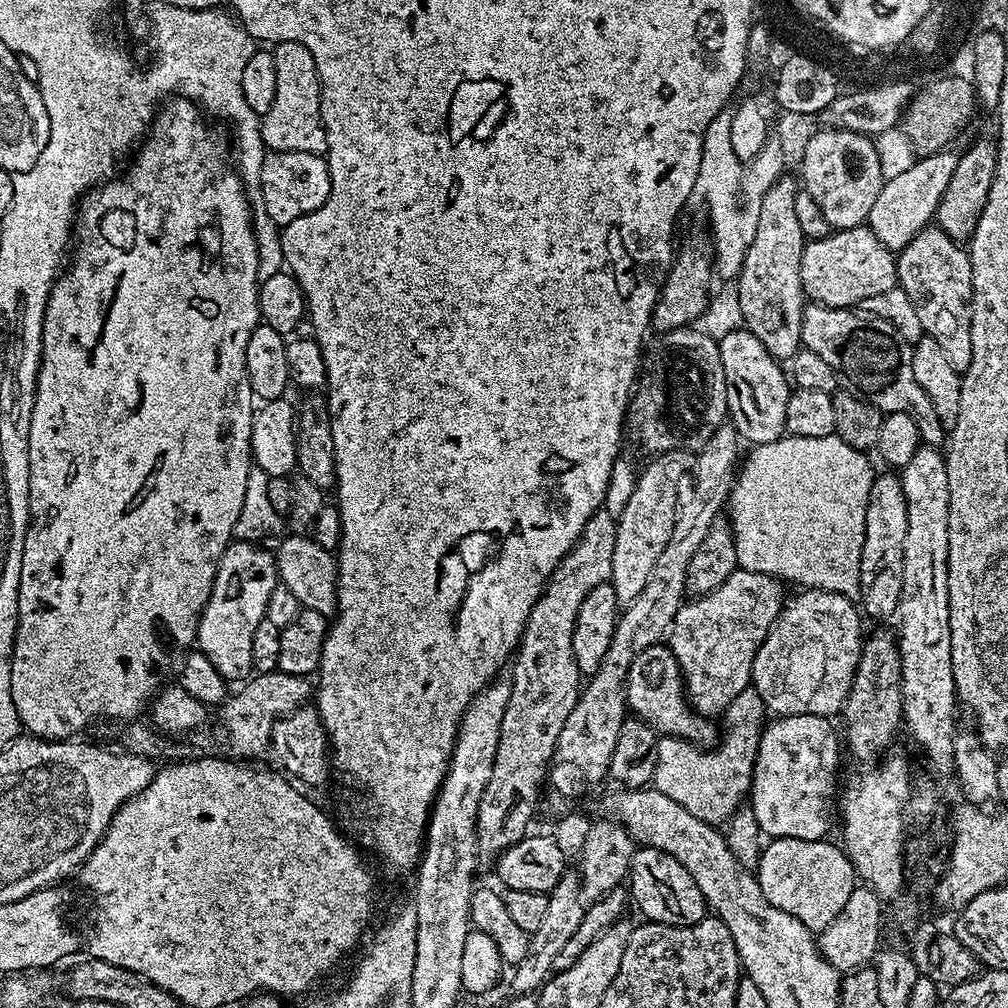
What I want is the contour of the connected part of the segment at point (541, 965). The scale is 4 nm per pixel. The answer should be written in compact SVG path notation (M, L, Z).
M566 870L548 895L545 917L541 925L533 929L526 958L515 965L510 980L510 992L513 995L533 995L547 983L554 970L554 960L562 952L570 937L578 930L578 925L584 917L585 901L581 894L580 875L577 871Z

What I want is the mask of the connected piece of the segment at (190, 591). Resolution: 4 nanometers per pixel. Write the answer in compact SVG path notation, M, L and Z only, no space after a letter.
M172 98L172 99L169 99L169 100L168 100L168 101L167 101L167 103L168 103L168 102L169 102L169 104L168 104L168 105L166 105L166 106L165 106L165 104L164 104L164 105L163 105L163 107L161 107L161 108L160 108L160 109L159 109L159 111L157 111L157 112L156 112L156 114L155 114L155 119L154 119L154 120L153 120L153 121L152 121L152 123L151 123L151 125L150 125L150 134L148 134L148 135L145 135L145 136L144 136L144 137L143 137L143 140L142 140L142 143L141 143L141 144L140 144L140 145L139 145L139 147L137 147L137 148L136 148L136 149L135 149L135 151L136 151L136 150L137 150L137 152L136 152L136 157L134 157L134 158L133 158L133 160L132 160L132 165L130 165L130 166L129 166L129 168L128 168L128 169L126 169L126 170L125 170L125 172L124 172L124 176L123 176L123 172L122 172L122 174L120 174L120 175L117 175L117 176L116 176L116 177L115 177L115 178L112 178L112 179L109 179L109 180L108 180L108 181L107 181L107 183L105 183L105 184L104 184L104 185L103 185L103 187L100 187L100 186L97 186L97 187L95 187L95 188L93 188L93 189L91 189L91 190L89 190L89 191L87 191L87 192L85 192L85 193L84 193L84 195L83 195L83 196L81 196L81 198L80 198L80 203L79 203L79 205L78 205L78 207L77 207L77 210L76 210L76 215L75 215L75 217L74 217L74 247L73 247L73 248L72 248L72 249L71 249L71 252L72 252L72 251L73 251L73 252L72 252L72 265L70 265L70 266L69 266L69 268L68 268L68 272L67 272L67 268L66 268L66 270L64 270L64 271L61 271L61 272L60 272L60 273L59 273L59 275L57 275L57 278L56 278L56 283L55 283L55 284L53 284L53 285L52 285L52 289L51 289L51 290L50 290L50 294L49 294L49 295L48 295L48 301L47 301L47 302L46 302L46 310L45 310L45 311L44 311L44 321L43 321L43 322L42 322L42 330L41 330L41 331L40 331L40 369L39 369L39 370L38 370L38 374L37 374L37 375L36 375L36 378L35 378L35 381L34 381L34 395L33 395L33 397L32 397L32 421L31 421L31 422L30 422L30 434L29 434L29 435L28 435L28 436L27 436L27 437L26 437L26 456L27 456L27 459L28 459L28 461L27 461L27 464L26 464L26 512L27 512L27 515L28 515L28 516L29 516L29 517L30 517L30 521L29 521L29 522L28 522L28 523L27 523L27 526L26 526L26 531L25 531L25 534L24 534L24 549L23 549L23 550L22 550L22 570L21 570L21 571L20 571L20 581L19 581L19 582L18 582L18 618L17 618L17 619L16 619L16 637L14 637L14 646L13 646L13 647L12 647L12 669L11 669L11 670L10 670L10 698L14 698L14 710L16 710L16 711L17 711L17 712L18 712L18 718L19 718L19 719L20 719L20 726L21 726L21 729L23 729L23 731L24 731L24 732L25 732L25 733L28 733L28 734L31 734L31 735L33 735L33 736L39 736L39 737L40 737L40 739L42 739L42 740L67 740L67 739L69 739L69 738L72 738L72 737L75 737L75 736L76 736L76 735L77 735L77 734L80 734L80 733L76 733L76 732L80 732L80 731L82 731L82 730L83 730L83 728L84 728L84 727L86 727L86 726L87 726L87 724L92 724L92 723L94 723L94 722L95 722L95 720L96 720L96 716L105 716L105 718L106 718L106 719L108 719L108 720L116 720L116 719L118 719L118 718L119 718L119 716L121 716L121 718L122 718L122 719L121 719L121 721L124 721L124 722L132 722L132 721L135 721L135 720L136 720L136 719L137 719L137 717L139 717L139 716L136 716L136 715L138 715L138 714L139 714L139 712L140 712L140 711L142 711L142 710L143 710L143 708L144 708L144 711L145 711L145 709L147 709L147 708L148 708L148 707L149 707L149 704L150 704L150 701L151 701L151 699L152 699L152 697L153 697L153 696L155 696L155 695L156 695L156 693L157 693L157 691L158 691L158 683L157 683L157 684L156 684L156 672L155 672L155 668L156 668L156 667L158 667L158 666L159 666L159 664L160 664L160 663L162 663L162 662L163 662L163 660L164 660L164 652L163 652L163 650L162 650L162 649L160 649L160 640L159 640L159 638L158 638L158 637L156 637L156 636L148 636L148 631L150 631L150 630L151 630L151 628L152 628L152 627L154 627L154 626L155 626L155 624L161 624L161 626L162 626L162 627L164 627L164 628L165 628L165 630L166 630L166 631L168 631L168 636L169 636L169 638L170 638L170 639L172 639L172 640L173 640L173 642L174 642L174 643L176 643L176 644L188 644L188 643L189 643L189 644L190 644L190 645L191 645L191 644L192 644L192 643L193 643L193 641L195 641L195 639L196 639L196 627L197 627L197 626L199 626L199 624L200 624L200 615L201 615L201 614L203 614L203 613L204 613L204 607L205 607L205 606L206 606L206 602L207 602L207 601L208 601L208 599L209 599L209 598L210 598L210 594L211 594L211 593L212 593L212 587L213 587L213 586L214 586L214 578L215 578L215 577L216 577L216 566L217 566L217 561L219 561L219 559L220 559L220 556L221 556L221 554L222 554L222 553L224 553L224 552L225 552L225 550L227 550L227 549L228 549L228 546L229 546L229 544L231 544L231 543L233 543L233 540L234 540L234 537L233 537L233 535L232 535L232 531L233 531L233 530L234 530L234 522L238 522L238 514L239 514L239 513L240 513L240 511L242 511L242 502L246 502L246 478L247 478L247 477L248 477L248 471L250 471L250 469L252 469L252 468L253 468L253 466L254 466L254 461L253 461L253 459L252 459L252 413L253 413L253 411L254 411L254 397L253 397L253 394L252 394L252 387L251 387L251 386L250 386L250 382L249 382L249 381L248 381L248 378L247 378L247 374L246 374L246 342L249 342L249 340L250 340L250 336L251 336L251 332L252 332L252 331L253 331L253 330L255 330L255 328L256 328L256 325L257 325L257 324L259 324L259 323L261 323L261 318L260 318L260 303L259 303L259 302L258 302L258 294L259 294L259 293L260 293L260 286L259 286L259 283L260 283L260 281L261 281L261 279L260 279L260 275L259 275L259 274L258 274L258 246L257 246L257 245L256 245L256 230L255 230L255 227L254 227L254 208L251 208L251 206L250 206L250 205L248 205L248 196L247 196L247 194L248 194L248 195L249 195L249 193L248 193L248 192L247 192L247 191L246 191L246 185L245 185L245 183L244 183L244 181L243 181L243 180L241 180L241 179L240 179L240 174L239 174L239 171L237 171L237 169L236 169L236 168L235 168L235 167L233 167L233 165L232 165L232 164L231 164L231 163L230 163L230 144L229 144L229 141L228 141L228 144L227 144L227 142L226 142L226 141L224 141L224 140L223 140L223 138L222 138L222 137L220 137L220 136L208 136L208 128L207 128L207 126L206 126L206 125L204 125L204 120L203 120L203 118L202 118L202 117L200 117L200 114L201 114L201 115L202 115L202 112L201 112L201 109L200 109L200 108L199 108L199 107L197 107L197 105L196 105L196 104L195 104L195 103L193 103L193 102L192 102L192 101L191 101L191 100L189 100L189 99L183 99L183 98Z

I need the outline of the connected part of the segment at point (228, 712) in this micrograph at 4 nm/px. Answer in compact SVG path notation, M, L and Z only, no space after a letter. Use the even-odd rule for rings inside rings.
M280 671L261 672L253 675L248 682L245 688L237 690L236 696L229 695L224 703L215 709L211 728L213 727L212 740L217 744L214 749L217 757L260 758L256 756L269 751L274 722L294 710L305 707L314 692L311 679Z

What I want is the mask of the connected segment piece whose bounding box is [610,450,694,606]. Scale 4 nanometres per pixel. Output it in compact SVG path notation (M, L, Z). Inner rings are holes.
M665 451L655 458L637 475L634 492L630 502L619 516L614 538L614 566L611 583L614 594L621 606L633 604L650 578L650 569L658 562L658 554L666 547L666 541L674 530L676 510L681 503L680 483L686 480L694 467L694 456L691 451Z

